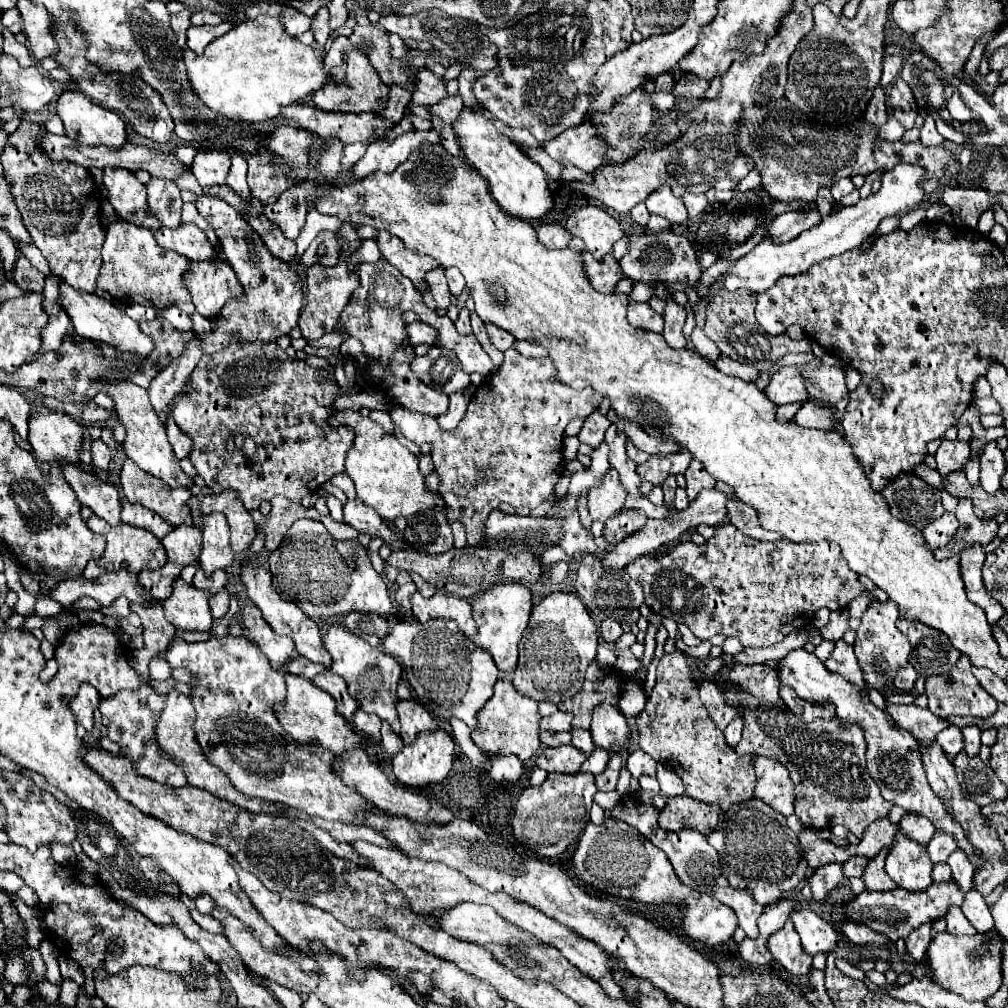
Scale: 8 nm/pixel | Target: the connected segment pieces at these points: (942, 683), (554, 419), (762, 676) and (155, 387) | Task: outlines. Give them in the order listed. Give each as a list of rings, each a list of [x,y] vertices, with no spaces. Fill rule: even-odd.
[[[960,657],[958,663],[952,667],[948,675],[932,675],[926,679],[926,695],[928,695],[928,709],[938,713],[940,717],[948,715],[972,715],[972,717],[990,717],[996,711],[996,699],[978,685],[976,677],[972,675],[972,665],[968,657]]]
[[[514,349],[504,351],[504,361],[502,361],[502,365],[500,365],[492,375],[488,375],[488,377],[482,381],[482,385],[476,389],[476,393],[474,393],[472,399],[470,399],[470,405],[468,405],[466,415],[462,417],[460,425],[458,425],[454,431],[440,431],[434,417],[422,417],[420,413],[414,413],[414,411],[404,409],[404,407],[394,407],[394,409],[390,411],[390,417],[392,417],[394,425],[402,431],[402,435],[404,435],[406,439],[410,439],[410,441],[416,443],[416,445],[422,445],[422,443],[432,445],[430,455],[432,455],[432,461],[434,461],[436,471],[440,473],[440,495],[442,495],[442,499],[444,499],[444,503],[446,503],[446,517],[448,517],[448,519],[456,519],[456,521],[460,521],[460,523],[466,527],[468,545],[478,545],[478,543],[482,541],[482,537],[484,537],[484,535],[482,535],[484,521],[486,521],[488,513],[490,513],[494,507],[498,507],[500,501],[502,501],[502,503],[510,503],[512,507],[530,507],[530,509],[534,509],[534,507],[538,507],[544,499],[556,499],[556,497],[552,497],[552,491],[554,491],[554,485],[556,485],[556,481],[558,481],[558,477],[560,477],[560,473],[562,473],[562,439],[564,439],[564,429],[566,429],[566,425],[568,425],[572,419],[576,419],[576,417],[586,419],[586,417],[598,407],[598,403],[600,403],[600,393],[596,393],[594,389],[588,389],[588,387],[582,389],[582,391],[576,391],[576,389],[572,389],[570,385],[566,385],[566,383],[554,379],[554,373],[556,373],[556,371],[554,371],[554,365],[552,365],[552,361],[550,361],[548,357],[542,357],[542,359],[528,359],[528,357],[522,357],[522,355],[520,355],[518,351],[514,351]]]
[[[734,665],[734,669],[728,675],[714,675],[716,681],[732,681],[742,685],[742,689],[746,689],[750,693],[750,701],[742,703],[744,707],[744,729],[742,729],[742,739],[736,745],[736,753],[742,755],[764,755],[764,757],[772,757],[776,761],[780,761],[788,773],[790,779],[794,781],[794,793],[796,793],[796,801],[794,801],[794,813],[800,819],[800,823],[808,829],[816,829],[816,831],[824,831],[828,827],[834,825],[844,825],[848,831],[852,831],[858,839],[862,837],[862,831],[876,819],[888,817],[892,803],[888,803],[880,791],[876,781],[870,777],[868,769],[866,769],[866,741],[864,741],[864,733],[858,725],[850,725],[844,727],[840,723],[840,719],[816,719],[812,723],[804,723],[800,721],[780,699],[778,689],[778,677],[776,671],[772,671],[768,665]]]
[[[194,335],[194,339],[188,341],[188,345],[184,345],[184,351],[180,353],[180,357],[176,357],[176,361],[172,361],[152,379],[148,387],[150,401],[152,401],[152,407],[162,415],[162,421],[166,421],[174,395],[178,395],[184,389],[184,383],[194,371],[202,353],[204,353],[202,339]]]

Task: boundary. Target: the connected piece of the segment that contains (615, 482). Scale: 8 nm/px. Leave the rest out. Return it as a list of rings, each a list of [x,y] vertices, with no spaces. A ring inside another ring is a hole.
[[[610,469],[600,487],[594,487],[592,493],[588,493],[588,513],[594,521],[606,521],[624,507],[624,501],[626,491],[618,479],[616,469]]]

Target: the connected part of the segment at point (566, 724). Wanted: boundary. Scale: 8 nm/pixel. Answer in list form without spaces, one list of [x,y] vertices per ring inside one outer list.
[[[556,711],[548,717],[542,717],[540,721],[540,731],[550,731],[550,733],[560,733],[560,731],[570,731],[570,721],[572,721],[572,713],[562,713]]]

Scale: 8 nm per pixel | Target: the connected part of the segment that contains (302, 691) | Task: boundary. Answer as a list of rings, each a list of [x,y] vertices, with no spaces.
[[[292,673],[284,675],[286,681],[286,697],[284,703],[276,703],[276,717],[288,731],[288,735],[298,743],[318,743],[332,753],[342,753],[348,747],[358,747],[362,735],[354,731],[354,727],[336,713],[336,701],[324,693],[320,687],[314,687],[306,677],[296,677]]]

